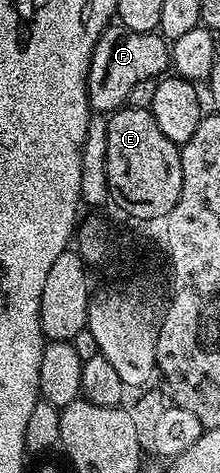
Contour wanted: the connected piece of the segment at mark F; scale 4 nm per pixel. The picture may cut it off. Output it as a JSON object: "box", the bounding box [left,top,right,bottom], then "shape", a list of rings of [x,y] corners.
{"box":[86,22,170,114],"shape":[[[117,22],[111,23],[100,34],[88,66],[86,93],[91,109],[98,114],[118,111],[127,103],[130,88],[144,79],[161,77],[170,67],[170,48],[158,32],[130,32]]]}

